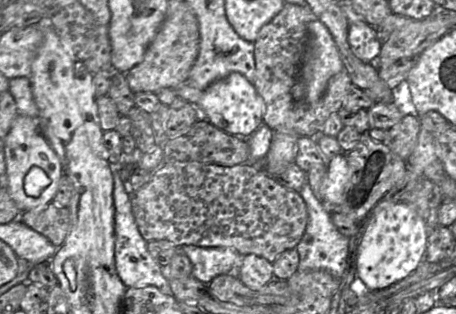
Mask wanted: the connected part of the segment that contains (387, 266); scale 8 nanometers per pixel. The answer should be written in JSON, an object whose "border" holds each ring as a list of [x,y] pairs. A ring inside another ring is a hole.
{"border":[[[382,200],[368,216],[368,227],[360,246],[357,276],[367,290],[384,289],[410,275],[424,260],[428,230],[424,220],[407,204]]]}

